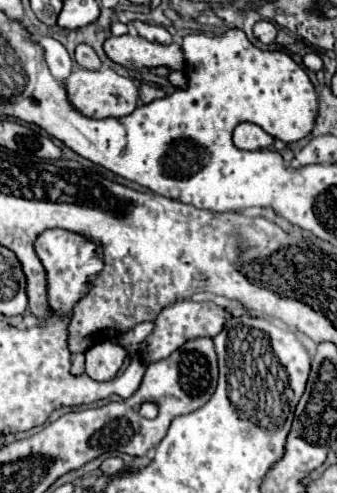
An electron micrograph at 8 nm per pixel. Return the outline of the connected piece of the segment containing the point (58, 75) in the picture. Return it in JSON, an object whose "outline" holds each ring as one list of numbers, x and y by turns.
{"outline":[[29,25,29,31,33,33,33,39,45,49,45,59,47,59,47,65,49,65,53,77,55,77,57,81,65,83,67,77,69,77,71,71,73,71,73,61,71,61,67,49,65,49,59,41,55,41,55,39,51,39,51,37,41,37,39,33,35,33,35,29,33,29,31,25]]}

